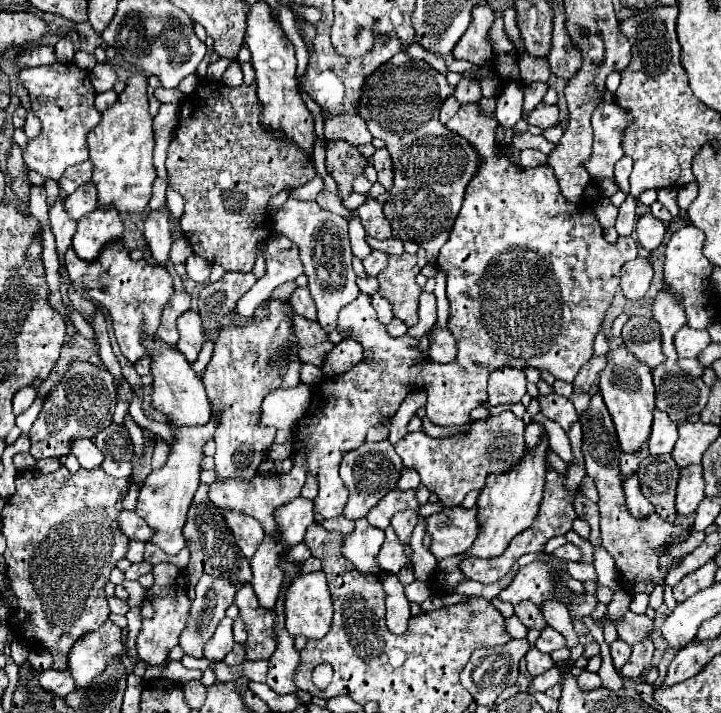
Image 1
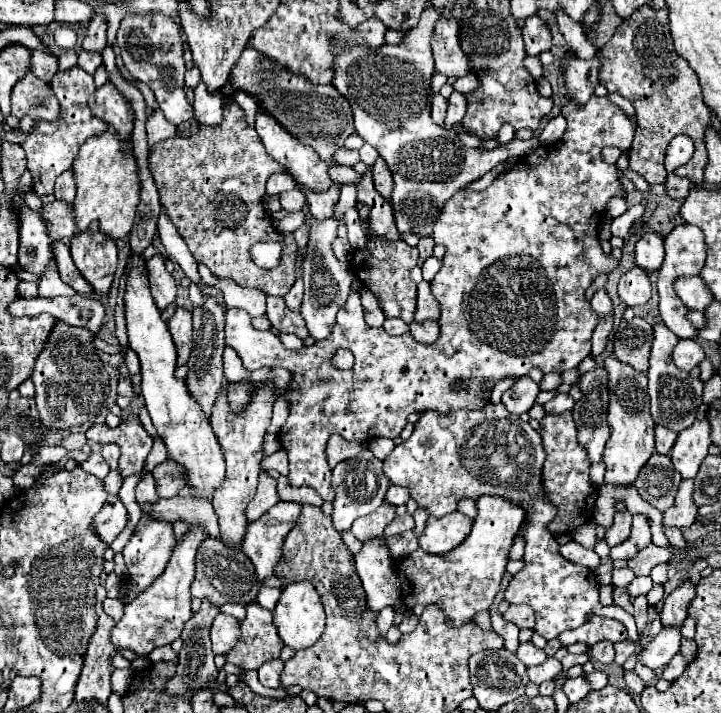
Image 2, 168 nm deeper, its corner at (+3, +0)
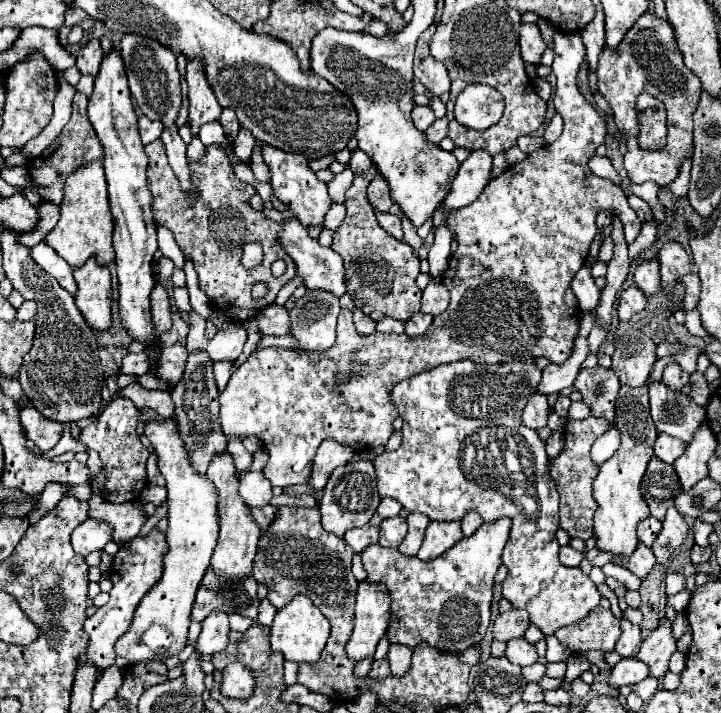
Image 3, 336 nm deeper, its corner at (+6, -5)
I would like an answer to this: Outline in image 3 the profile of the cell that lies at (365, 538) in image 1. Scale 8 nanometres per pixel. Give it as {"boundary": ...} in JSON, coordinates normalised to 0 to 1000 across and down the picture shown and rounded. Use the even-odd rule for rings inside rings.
{"boundary":[[[509,813],[498,816],[498,827],[495,827],[495,847],[492,847],[492,884],[490,884],[490,892],[481,903],[481,920],[487,926],[503,926],[506,920],[517,920],[520,914],[520,906],[526,900],[526,895],[537,886],[537,878],[540,878],[540,867],[542,867],[542,858],[540,858],[540,830],[537,825],[526,822],[526,819],[515,819]]]}

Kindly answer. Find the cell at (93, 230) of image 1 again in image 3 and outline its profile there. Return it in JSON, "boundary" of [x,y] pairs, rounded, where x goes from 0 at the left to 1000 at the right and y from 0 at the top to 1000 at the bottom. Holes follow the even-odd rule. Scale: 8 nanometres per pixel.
{"boundary":[[[121,365],[115,373],[101,379],[101,387],[104,387],[104,396],[110,401],[110,407],[104,412],[104,426],[115,438],[121,454],[135,460],[135,463],[148,463],[154,457],[154,424],[157,424],[151,376],[140,373],[135,365]]]}

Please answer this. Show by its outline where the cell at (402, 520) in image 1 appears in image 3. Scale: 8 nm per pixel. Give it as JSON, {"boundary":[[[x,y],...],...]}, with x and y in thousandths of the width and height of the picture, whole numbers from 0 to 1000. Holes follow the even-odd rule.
{"boundary":[[[548,724],[548,727],[534,727],[528,732],[528,755],[526,763],[528,766],[540,766],[540,769],[551,769],[559,755],[564,749],[564,732],[559,724]]]}

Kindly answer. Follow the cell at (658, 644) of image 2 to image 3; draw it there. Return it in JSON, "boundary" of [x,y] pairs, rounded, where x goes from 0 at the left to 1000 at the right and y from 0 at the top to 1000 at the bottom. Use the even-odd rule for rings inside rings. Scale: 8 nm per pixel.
{"boundary":[[[864,923],[856,934],[850,934],[845,959],[850,965],[861,965],[867,959],[883,959],[883,957],[889,957],[897,948],[900,948],[897,931],[892,931],[883,923]]]}

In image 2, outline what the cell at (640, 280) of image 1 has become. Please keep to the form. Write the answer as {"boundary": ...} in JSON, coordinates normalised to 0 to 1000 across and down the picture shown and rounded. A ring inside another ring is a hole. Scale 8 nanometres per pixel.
{"boundary":[[[877,374],[871,383],[860,388],[857,414],[868,425],[868,431],[893,428],[902,419],[902,394],[899,383],[888,374]]]}

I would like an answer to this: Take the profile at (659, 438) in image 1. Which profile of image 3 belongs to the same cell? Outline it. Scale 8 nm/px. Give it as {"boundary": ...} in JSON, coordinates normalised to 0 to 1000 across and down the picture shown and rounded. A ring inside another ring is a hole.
{"boundary":[[[914,609],[908,617],[908,640],[925,651],[933,651],[936,640],[945,640],[947,628],[950,628],[950,620],[931,614],[925,609]]]}

